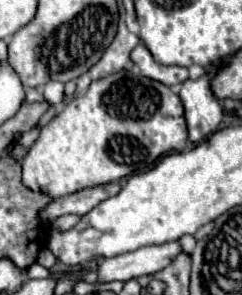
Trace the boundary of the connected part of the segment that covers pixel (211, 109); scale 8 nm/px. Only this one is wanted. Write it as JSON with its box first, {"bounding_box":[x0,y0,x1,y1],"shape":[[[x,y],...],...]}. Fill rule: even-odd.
{"bounding_box":[180,65,224,145],"shape":[[[224,65],[212,67],[202,77],[186,79],[182,83],[180,99],[186,109],[188,133],[190,133],[190,141],[194,145],[200,143],[202,139],[206,139],[210,133],[214,133],[224,117],[224,109],[222,109],[218,97],[214,97],[214,91],[210,89],[210,77],[214,77],[214,73],[222,67]]]}

